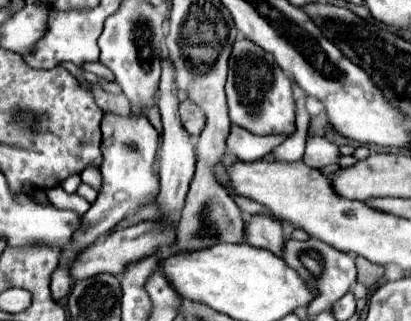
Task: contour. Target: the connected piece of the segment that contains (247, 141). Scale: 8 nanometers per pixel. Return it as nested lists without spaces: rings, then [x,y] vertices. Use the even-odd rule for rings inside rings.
[[[232,126],[230,136],[226,140],[226,146],[230,152],[234,152],[242,162],[256,162],[262,160],[266,154],[270,154],[276,146],[280,146],[288,136],[272,134],[272,136],[256,136],[244,128]]]

